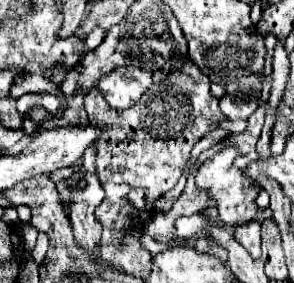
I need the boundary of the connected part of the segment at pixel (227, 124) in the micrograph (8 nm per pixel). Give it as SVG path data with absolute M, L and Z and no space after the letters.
M225 119L219 123L218 128L225 129L230 133L240 134L240 132L243 132L247 128L247 121L245 120L231 121L229 119Z

